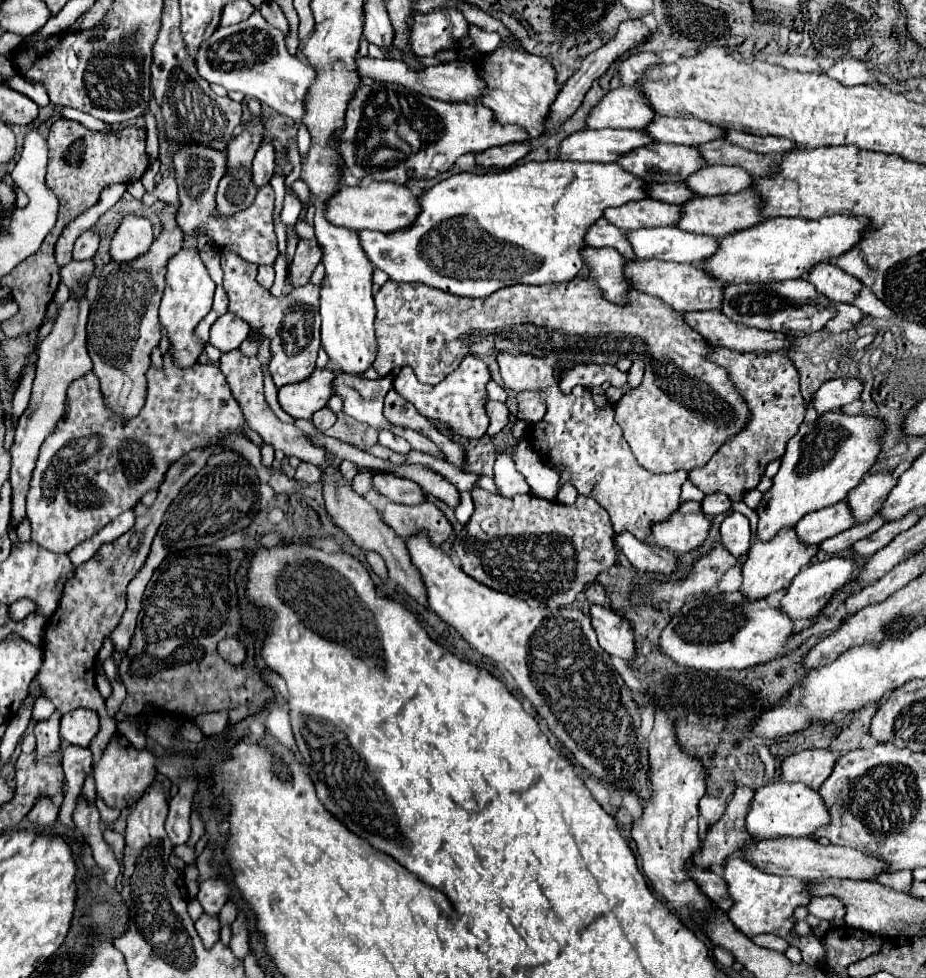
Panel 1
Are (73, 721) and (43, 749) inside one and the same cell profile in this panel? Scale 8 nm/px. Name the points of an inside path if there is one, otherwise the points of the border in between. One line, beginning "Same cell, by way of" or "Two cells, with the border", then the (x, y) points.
Two cells, with the border (63, 715), (59, 727), (59, 733), (62, 737), (63, 743), (65, 744)

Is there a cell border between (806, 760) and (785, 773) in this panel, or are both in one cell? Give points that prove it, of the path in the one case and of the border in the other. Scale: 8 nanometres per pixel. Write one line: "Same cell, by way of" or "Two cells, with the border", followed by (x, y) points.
Same cell, by way of (795, 768)

